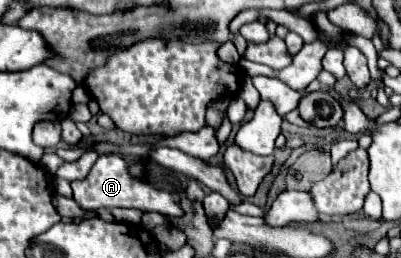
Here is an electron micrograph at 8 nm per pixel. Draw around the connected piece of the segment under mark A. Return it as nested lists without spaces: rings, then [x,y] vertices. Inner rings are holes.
[[[102,154],[96,164],[92,166],[90,174],[82,180],[72,182],[72,198],[84,210],[98,210],[98,208],[138,208],[144,212],[160,212],[170,216],[180,216],[180,206],[176,204],[176,196],[172,192],[156,190],[154,186],[130,176],[128,164],[118,154]]]

